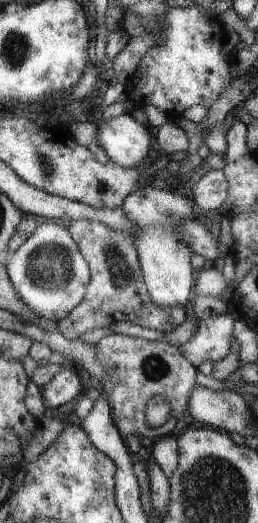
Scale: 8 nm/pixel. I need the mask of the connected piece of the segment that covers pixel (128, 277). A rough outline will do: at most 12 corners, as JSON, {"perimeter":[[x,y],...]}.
{"perimeter":[[70,220],[90,272],[57,322],[67,340],[122,320],[160,333],[182,306],[149,300],[128,230]]}

